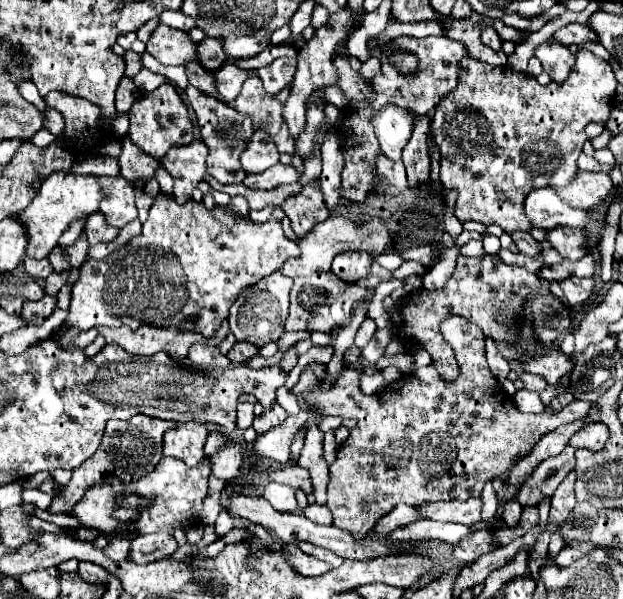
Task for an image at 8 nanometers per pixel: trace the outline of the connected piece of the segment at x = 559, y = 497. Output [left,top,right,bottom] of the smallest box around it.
[547,472,575,532]

